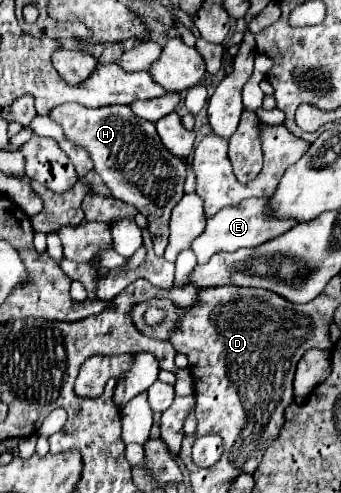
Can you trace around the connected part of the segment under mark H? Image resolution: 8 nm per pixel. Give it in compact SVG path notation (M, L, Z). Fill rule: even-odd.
M62 104L56 110L52 110L50 118L54 118L66 132L66 136L74 142L86 148L94 160L94 172L100 174L104 184L110 188L112 196L132 204L138 208L142 216L148 218L148 230L154 242L154 252L156 256L162 256L168 244L168 220L172 208L182 200L182 186L186 178L186 162L170 154L166 148L162 152L162 142L160 136L154 128L152 122L140 120L130 106L104 106L104 108L86 108L80 104Z

